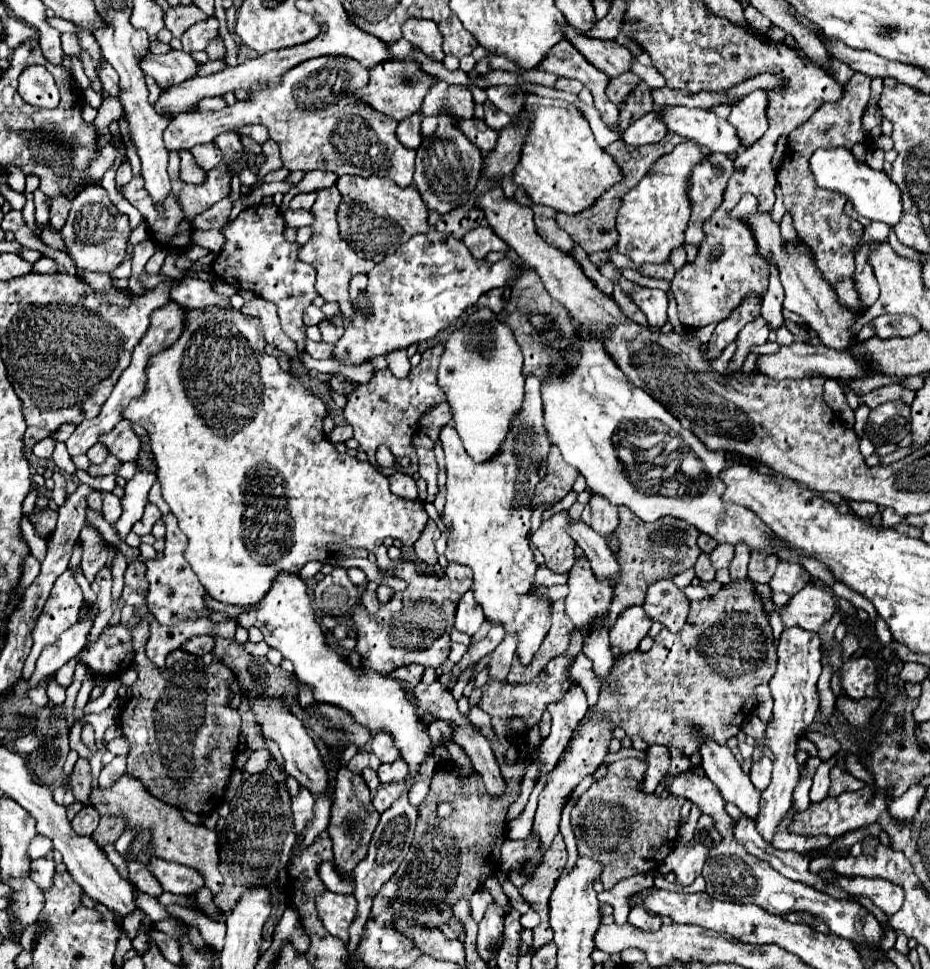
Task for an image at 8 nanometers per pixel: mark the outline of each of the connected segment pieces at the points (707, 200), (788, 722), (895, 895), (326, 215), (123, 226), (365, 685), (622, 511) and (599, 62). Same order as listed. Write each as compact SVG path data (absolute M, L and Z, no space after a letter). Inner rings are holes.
M709 153L697 169L691 171L689 201L691 201L691 219L685 231L685 241L699 245L703 241L703 223L713 215L717 205L723 201L723 191L733 173L733 161L723 153Z
M785 629L777 641L777 671L769 681L773 695L773 719L765 731L765 745L773 751L773 779L771 785L761 793L761 813L757 817L757 831L771 843L773 833L781 817L789 811L793 801L793 789L799 781L799 763L795 761L797 741L813 725L819 709L817 679L821 675L821 639L817 633L805 629Z
M837 875L835 879L827 879L827 881L849 891L849 895L853 895L853 897L859 897L859 895L869 897L887 915L897 913L903 905L903 889L887 879L865 879L865 877Z
M329 187L329 189L321 189L317 193L317 201L315 205L311 207L311 213L315 217L313 225L311 225L311 239L299 249L299 259L305 261L305 263L311 263L315 269L317 269L317 283L315 283L315 289L317 293L325 299L325 301L337 301L341 305L341 311L347 319L351 319L353 315L353 309L351 309L351 301L349 301L349 293L347 293L347 287L349 287L349 281L353 275L357 273L367 273L369 269L373 269L375 266L374 261L368 259L359 259L355 255L355 251L343 241L343 237L339 235L339 225L337 225L337 209L339 209L339 203L343 201L341 193L337 187Z
M89 185L75 197L69 219L61 229L61 235L67 243L69 255L75 259L75 265L79 269L109 273L125 259L125 247L129 241L129 223L127 215L115 209L107 191L101 185Z
M279 573L275 585L263 597L257 611L243 613L237 617L237 621L243 627L257 627L263 633L265 643L281 651L283 657L295 665L297 679L313 687L317 703L335 705L351 713L357 723L371 731L383 729L391 733L401 757L409 763L409 773L413 777L419 773L419 765L429 753L431 739L419 723L413 695L407 693L393 675L383 677L375 671L353 669L337 651L333 651L333 647L325 643L325 633L315 621L307 587L299 575Z
M619 507L619 527L615 531L619 537L621 549L617 553L619 557L619 585L613 585L613 599L611 599L611 625L615 625L619 613L631 605L643 605L647 585L665 579L669 575L677 575L689 567L695 565L699 557L697 537L699 531L695 531L689 523L677 521L673 517L663 517L655 523L645 523L635 517L627 507ZM665 549L669 549L665 553Z
M565 25L565 37L575 45L575 49L599 71L607 73L609 77L619 77L621 73L627 73L633 63L633 55L629 49L621 47L615 41L601 41L601 39L589 39L587 35L575 33L571 25Z

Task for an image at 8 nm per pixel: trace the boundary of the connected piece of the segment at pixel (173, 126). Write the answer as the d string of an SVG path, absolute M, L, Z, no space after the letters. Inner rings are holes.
M347 57L309 59L289 69L281 77L281 83L277 83L275 87L261 85L255 91L247 91L249 95L247 101L237 101L235 105L227 105L219 111L179 113L179 117L169 121L169 127L163 133L163 141L169 151L181 151L181 149L191 149L195 145L211 143L217 135L225 131L237 131L243 125L261 123L269 129L269 137L279 145L283 167L287 167L289 171L321 169L321 171L333 171L337 175L359 175L363 179L375 175L375 177L387 177L401 187L409 187L413 185L415 151L399 143L395 135L397 121L353 99L353 91L367 85L367 79L369 79L369 69L361 67L353 59L347 59Z

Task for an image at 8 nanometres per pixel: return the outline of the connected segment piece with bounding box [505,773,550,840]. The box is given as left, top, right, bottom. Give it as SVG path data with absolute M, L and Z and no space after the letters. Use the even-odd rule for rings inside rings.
M550 773L541 777L535 785L523 812L516 819L507 823L505 829L506 839L517 840L525 838L529 835L533 826L534 815L538 805L538 798L549 775Z

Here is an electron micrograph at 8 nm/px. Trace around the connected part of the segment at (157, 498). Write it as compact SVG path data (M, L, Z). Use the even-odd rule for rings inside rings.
M158 479L153 485L153 490L149 491L148 499L149 502L155 504L159 508L162 515L170 511L168 504L164 501L162 497L161 485Z

